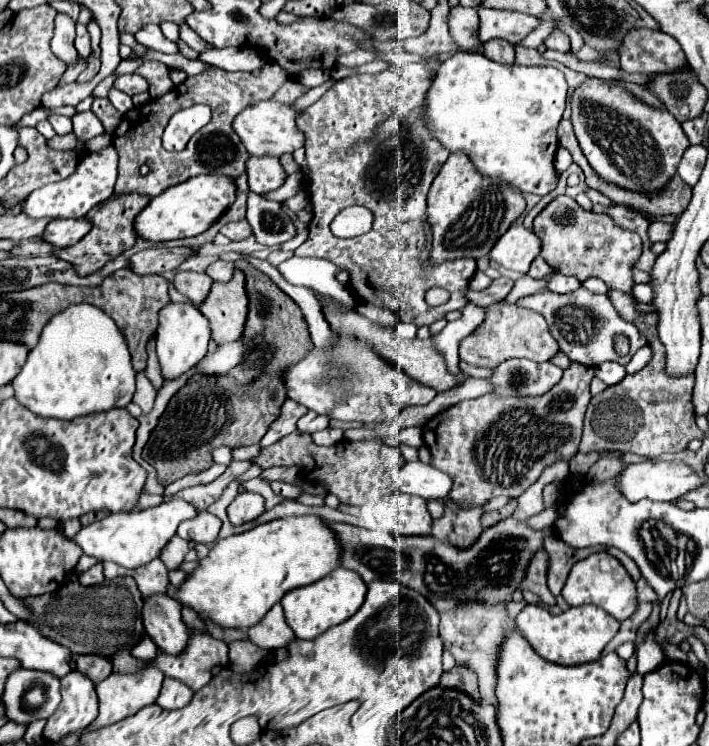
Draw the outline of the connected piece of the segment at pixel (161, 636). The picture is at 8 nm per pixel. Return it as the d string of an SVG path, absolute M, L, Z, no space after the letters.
M154 594L144 598L144 630L154 640L154 644L168 654L182 652L188 640L188 628L182 622L180 608L182 606L176 602L176 598L168 594Z

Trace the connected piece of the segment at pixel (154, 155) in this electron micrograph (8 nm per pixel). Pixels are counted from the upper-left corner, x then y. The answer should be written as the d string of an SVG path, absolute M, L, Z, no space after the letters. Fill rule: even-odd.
M274 64L270 68L262 68L262 76L254 76L250 72L228 72L218 66L208 66L208 68L210 70L190 76L180 86L174 86L168 94L154 98L142 106L136 106L122 116L122 122L112 138L120 156L120 172L114 188L116 196L136 192L154 198L160 192L164 192L168 186L180 184L198 174L220 174L236 180L240 174L246 172L244 164L248 160L248 150L240 144L240 138L232 130L232 120L246 106L272 98L272 94L282 86L282 82L286 82L284 72L280 72L280 68L276 68ZM194 104L210 106L212 120L204 126L204 130L192 136L192 140L188 142L188 150L182 150L182 154L166 152L160 144L160 138L168 120L172 118L174 112ZM142 164L150 166L150 172L146 176L142 176L138 170Z

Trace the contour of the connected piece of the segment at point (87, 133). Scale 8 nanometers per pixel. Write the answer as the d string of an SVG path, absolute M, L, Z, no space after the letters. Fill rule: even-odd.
M92 110L74 114L72 124L74 124L74 134L78 136L78 140L88 140L88 138L104 134L104 126L102 126L100 118Z

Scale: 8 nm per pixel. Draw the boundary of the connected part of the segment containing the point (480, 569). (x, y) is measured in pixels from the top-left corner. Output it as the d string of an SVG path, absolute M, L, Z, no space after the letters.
M556 462L556 464L548 466L542 472L540 480L534 482L524 494L518 496L518 508L514 510L514 514L508 516L506 520L500 520L498 524L494 524L490 528L484 528L482 534L474 540L474 544L466 546L466 548L454 546L454 544L450 544L446 540L438 540L432 534L428 534L428 536L398 536L398 538L394 538L392 534L366 530L366 528L352 526L352 524L330 524L336 530L336 534L340 538L340 544L342 544L342 566L358 572L366 584L374 582L374 580L380 580L380 578L382 580L396 580L396 582L420 592L422 596L426 596L428 602L440 614L456 610L458 606L470 604L470 602L476 602L476 600L480 604L486 604L486 606L488 604L490 606L492 604L500 604L502 600L510 600L512 594L516 590L520 590L520 584L522 584L524 574L528 570L528 564L534 558L532 554L542 550L544 548L544 538L554 532L554 526L546 526L542 530L534 530L534 528L528 526L526 520L532 514L538 514L538 512L544 510L544 506L542 506L542 488L548 482L562 482L566 476L568 476L568 462Z

